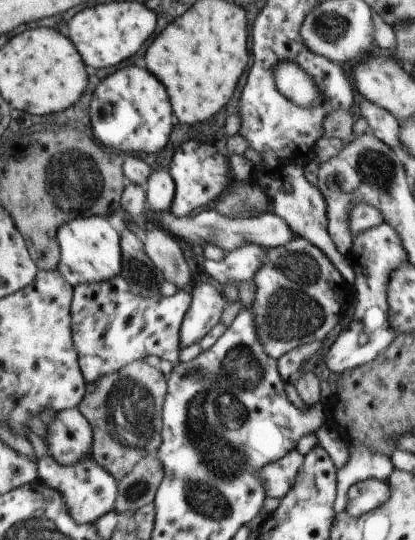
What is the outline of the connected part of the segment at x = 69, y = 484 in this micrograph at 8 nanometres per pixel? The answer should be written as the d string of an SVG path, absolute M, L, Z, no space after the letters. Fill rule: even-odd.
M51 456L40 458L38 465L39 480L49 484L49 487L57 489L63 495L63 501L71 517L81 523L95 523L97 519L104 517L109 511L115 511L115 503L119 497L120 482L118 482L109 471L105 471L93 456L79 461L77 465L61 465Z

